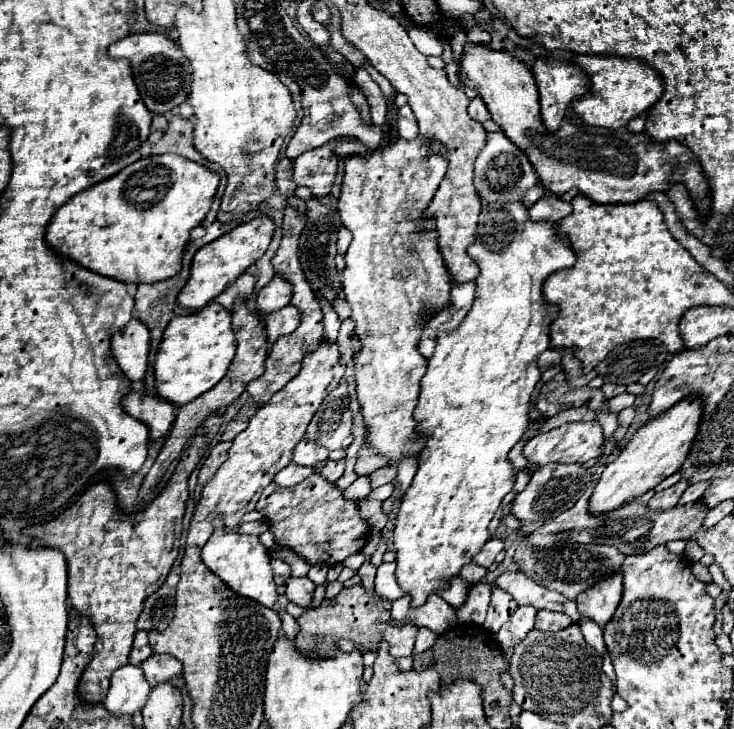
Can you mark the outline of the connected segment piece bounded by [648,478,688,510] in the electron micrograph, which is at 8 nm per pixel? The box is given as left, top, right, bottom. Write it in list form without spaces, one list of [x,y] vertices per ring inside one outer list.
[[[682,478],[680,482],[676,482],[674,486],[666,488],[664,492],[656,492],[656,494],[650,498],[648,508],[650,508],[650,510],[668,510],[668,508],[676,506],[678,500],[680,500],[680,496],[682,496],[682,492],[684,492],[686,488],[688,488],[688,480]]]

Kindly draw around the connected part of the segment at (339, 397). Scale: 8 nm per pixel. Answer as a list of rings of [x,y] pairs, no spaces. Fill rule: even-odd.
[[[340,380],[340,386],[324,398],[316,410],[312,422],[308,424],[306,436],[320,442],[328,450],[348,448],[354,440],[352,436],[352,410],[348,398],[348,382]]]

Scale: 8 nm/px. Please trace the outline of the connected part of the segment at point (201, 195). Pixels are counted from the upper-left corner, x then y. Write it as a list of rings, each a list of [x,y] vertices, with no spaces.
[[[176,154],[142,158],[60,206],[46,228],[46,242],[56,254],[106,278],[126,284],[168,280],[180,272],[190,230],[206,218],[218,184],[214,172]]]

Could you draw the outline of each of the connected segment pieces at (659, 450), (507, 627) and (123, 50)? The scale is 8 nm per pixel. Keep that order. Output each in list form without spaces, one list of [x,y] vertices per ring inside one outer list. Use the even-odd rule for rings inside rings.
[[[692,396],[692,398],[684,398],[684,402],[678,402],[674,408],[666,410],[664,414],[650,418],[642,428],[638,428],[636,434],[630,438],[630,442],[622,448],[622,452],[610,464],[606,464],[604,472],[600,474],[594,486],[594,494],[590,498],[590,510],[594,514],[610,512],[622,506],[624,502],[632,500],[634,496],[648,492],[658,482],[680,470],[696,438],[702,412],[704,412],[704,402]]]
[[[518,606],[510,616],[510,620],[496,632],[496,640],[500,648],[506,650],[518,646],[526,638],[526,634],[534,628],[536,612],[538,610],[534,606]]]
[[[160,32],[130,34],[114,42],[108,48],[108,54],[112,58],[128,58],[132,62],[132,72],[134,72],[138,92],[150,112],[166,114],[172,112],[182,102],[186,102],[192,84],[192,72],[188,66],[188,58],[184,58],[184,52],[168,34],[160,34]]]

